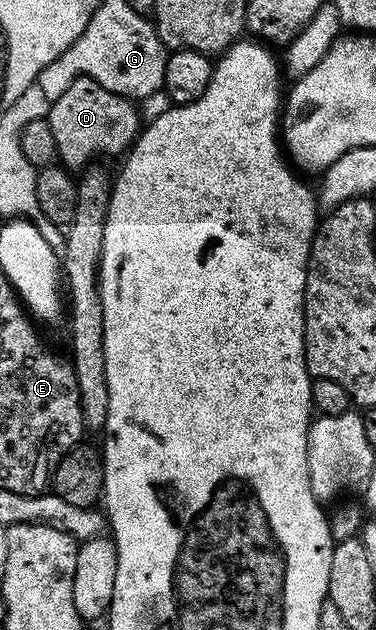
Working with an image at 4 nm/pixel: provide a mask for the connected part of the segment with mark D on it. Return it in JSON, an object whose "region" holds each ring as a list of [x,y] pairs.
{"region":[[[80,76],[63,94],[51,101],[46,117],[54,134],[59,163],[68,170],[84,170],[99,156],[120,156],[131,149],[142,131],[142,117],[137,105],[125,96],[106,90],[94,78]]]}

